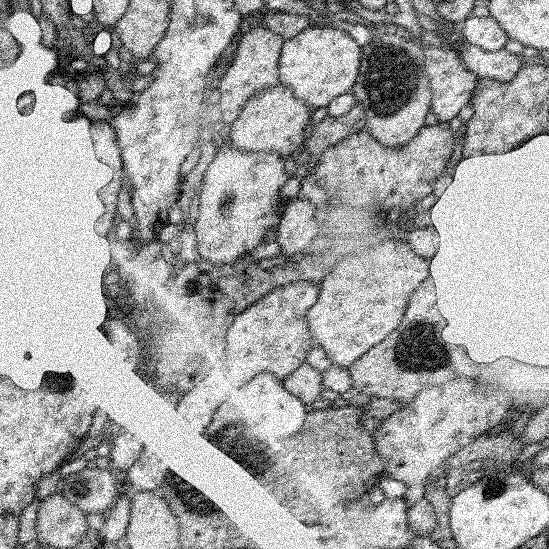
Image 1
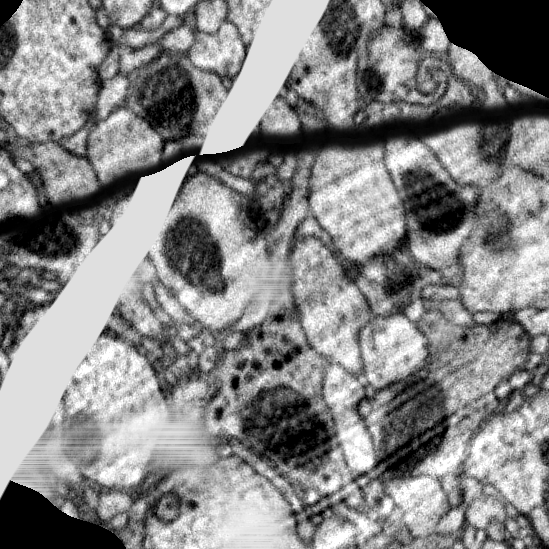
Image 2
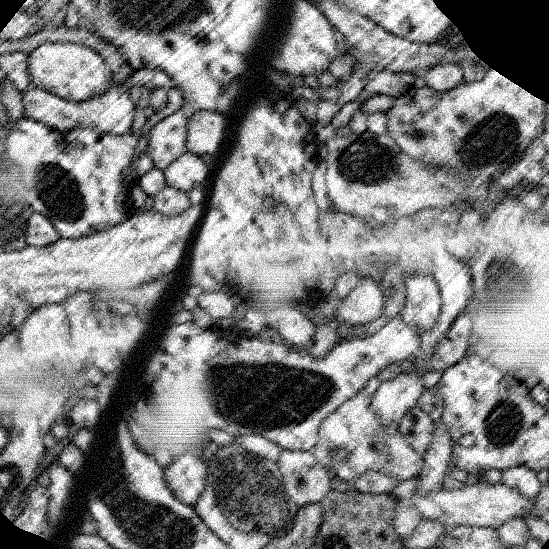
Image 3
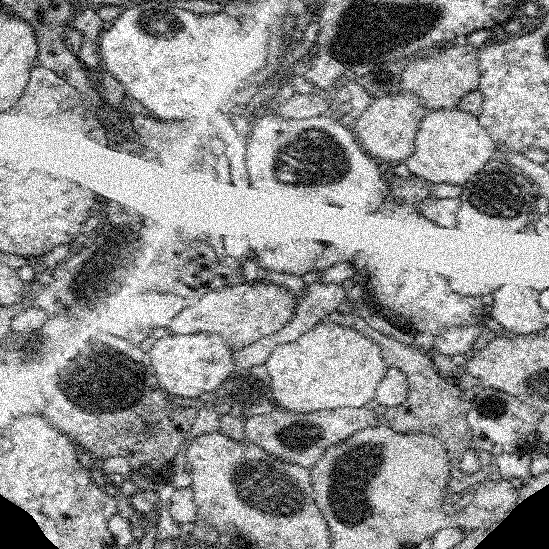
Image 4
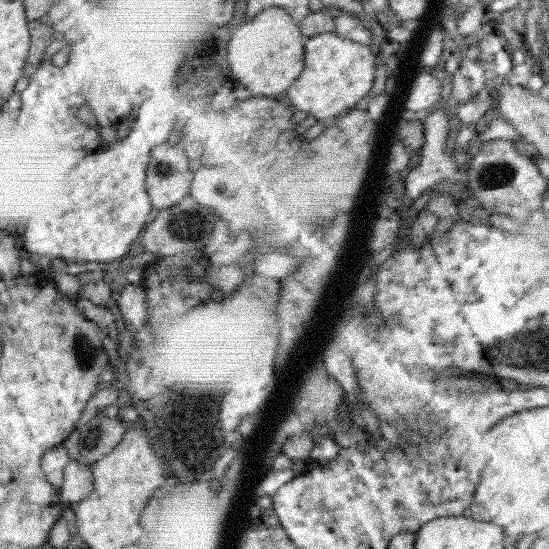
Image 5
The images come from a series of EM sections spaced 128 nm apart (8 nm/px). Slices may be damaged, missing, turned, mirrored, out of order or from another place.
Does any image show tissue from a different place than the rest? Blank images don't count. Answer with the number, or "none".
3

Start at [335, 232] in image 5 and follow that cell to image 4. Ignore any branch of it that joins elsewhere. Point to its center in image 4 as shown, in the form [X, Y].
[319, 299]

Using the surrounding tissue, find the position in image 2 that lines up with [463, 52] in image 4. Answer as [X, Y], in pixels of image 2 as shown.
[27, 155]

